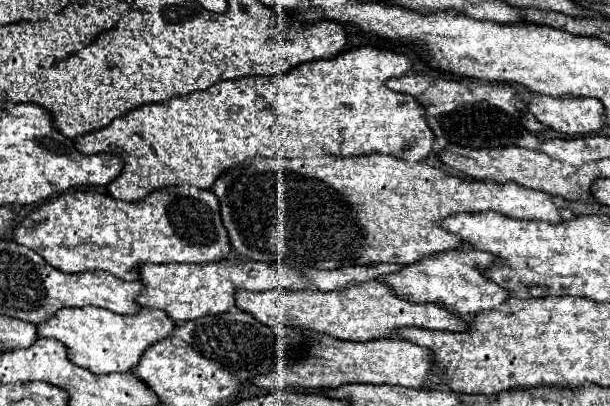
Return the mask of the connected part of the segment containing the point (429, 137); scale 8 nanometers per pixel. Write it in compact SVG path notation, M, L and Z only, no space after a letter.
M364 45L364 47L352 47L352 49L344 49L340 55L336 55L334 59L318 59L318 61L308 61L300 67L290 69L286 75L276 75L276 77L246 77L246 79L232 79L232 81L220 81L204 91L196 91L184 97L174 97L166 103L148 103L142 105L138 109L128 111L124 117L114 119L108 127L96 131L96 133L88 133L76 139L76 149L80 153L86 155L94 155L94 153L114 153L124 161L124 169L120 173L120 177L116 177L110 185L108 185L108 193L116 199L122 201L140 201L146 195L150 195L154 189L162 189L162 187L170 187L170 185L190 185L190 187L198 187L198 189L210 189L216 179L230 167L234 167L240 161L246 161L248 157L254 155L262 155L262 157L286 157L286 159L294 159L294 157L314 157L314 155L348 155L348 157L356 157L356 155L370 155L370 153L384 153L384 155L394 155L398 159L406 159L406 161L424 161L428 157L428 153L432 151L434 145L434 133L432 129L428 129L428 121L424 117L424 107L410 95L404 93L396 93L390 91L386 87L386 81L390 77L402 77L408 69L412 67L412 59L406 57L404 53L392 51L392 49L382 49L382 47L372 47L372 45Z

